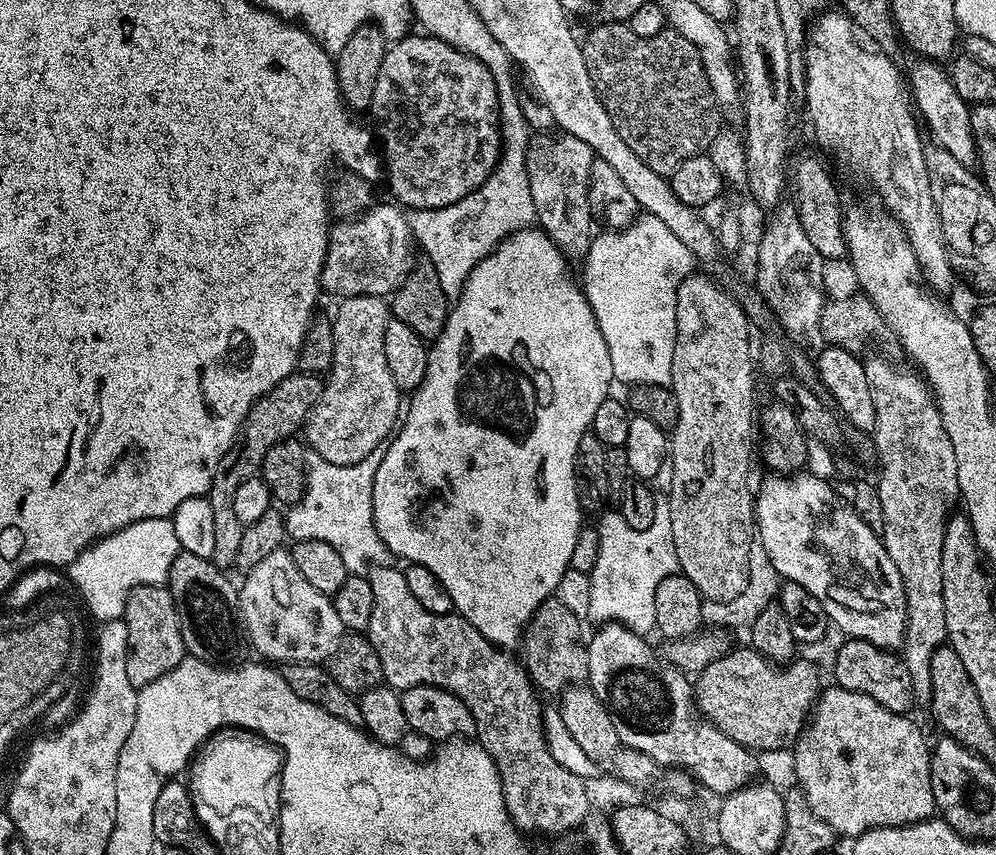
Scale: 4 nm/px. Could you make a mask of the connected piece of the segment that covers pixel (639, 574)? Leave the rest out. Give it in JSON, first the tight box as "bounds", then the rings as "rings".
{"bounds":[587,494,679,634],"rings":[[[664,494],[657,495],[654,506],[654,522],[650,522],[650,526],[646,526],[646,530],[634,530],[634,526],[630,526],[630,522],[626,522],[626,518],[621,516],[619,511],[607,512],[605,511],[599,517],[599,519],[601,518],[600,524],[595,525],[598,534],[598,556],[594,561],[592,571],[588,573],[590,608],[587,619],[593,620],[593,625],[596,626],[611,623],[621,624],[631,632],[648,634],[648,631],[652,632],[656,627],[654,596],[658,582],[662,582],[668,575],[676,574],[679,569],[678,558],[675,556],[674,550],[674,537],[671,534],[668,497]]]}

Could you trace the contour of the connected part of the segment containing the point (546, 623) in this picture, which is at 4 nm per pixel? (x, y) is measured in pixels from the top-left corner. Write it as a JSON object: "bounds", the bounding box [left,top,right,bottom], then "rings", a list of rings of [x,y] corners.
{"bounds":[522,598,588,694],"rings":[[[555,598],[543,600],[522,629],[522,663],[529,680],[541,693],[559,694],[588,679],[588,646],[580,637],[582,620]]]}

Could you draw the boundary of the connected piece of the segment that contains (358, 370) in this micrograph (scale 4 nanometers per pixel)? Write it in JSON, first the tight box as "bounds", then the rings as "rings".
{"bounds":[302,296,402,466],"rings":[[[345,296],[337,304],[340,305],[332,320],[332,371],[327,373],[322,394],[304,420],[302,436],[307,447],[326,458],[326,462],[350,466],[362,462],[374,446],[385,443],[393,435],[402,416],[402,393],[394,386],[390,366],[386,366],[386,350],[382,347],[386,322],[390,319],[389,301],[383,296]]]}

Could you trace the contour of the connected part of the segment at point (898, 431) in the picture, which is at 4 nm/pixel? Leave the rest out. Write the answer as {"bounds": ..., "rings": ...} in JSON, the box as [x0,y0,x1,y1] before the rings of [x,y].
{"bounds":[864,356,960,705],"rings":[[[880,356],[867,357],[864,360],[866,370],[866,382],[870,382],[870,398],[874,398],[874,426],[870,433],[870,439],[874,449],[875,463],[880,463],[880,477],[875,477],[874,483],[878,490],[878,498],[882,498],[882,522],[884,531],[882,539],[886,554],[890,554],[890,562],[894,562],[898,574],[902,574],[902,586],[904,587],[904,597],[906,598],[906,630],[904,631],[904,643],[902,645],[902,659],[906,670],[910,670],[910,682],[914,693],[914,700],[917,705],[927,705],[932,698],[930,690],[930,658],[934,658],[934,650],[940,648],[948,638],[946,630],[946,606],[942,603],[942,538],[944,537],[944,526],[948,522],[950,509],[948,503],[952,499],[960,496],[958,486],[958,462],[954,454],[954,446],[950,446],[950,438],[942,426],[940,411],[936,408],[936,401],[932,399],[932,393],[925,381],[921,379],[915,371],[907,372],[904,368],[899,368],[896,364],[891,364],[888,360],[883,360]]]}

